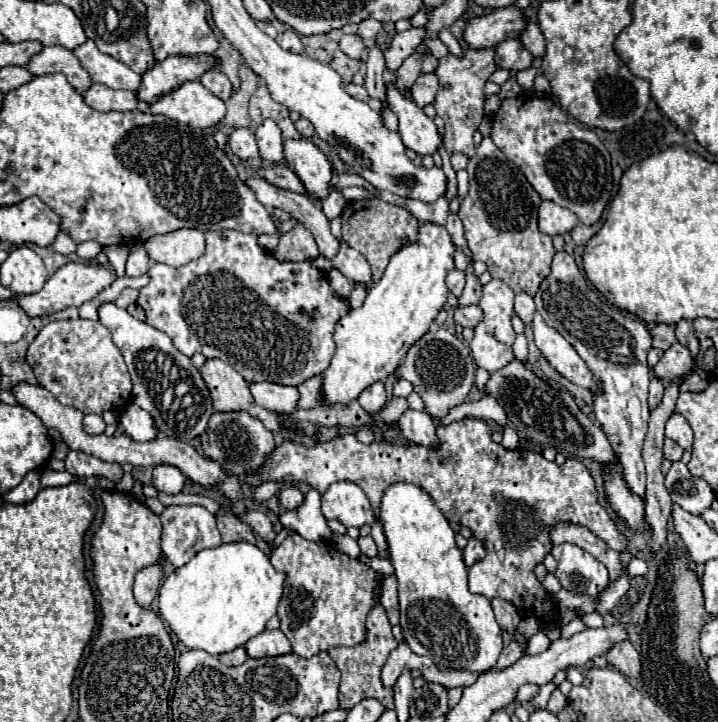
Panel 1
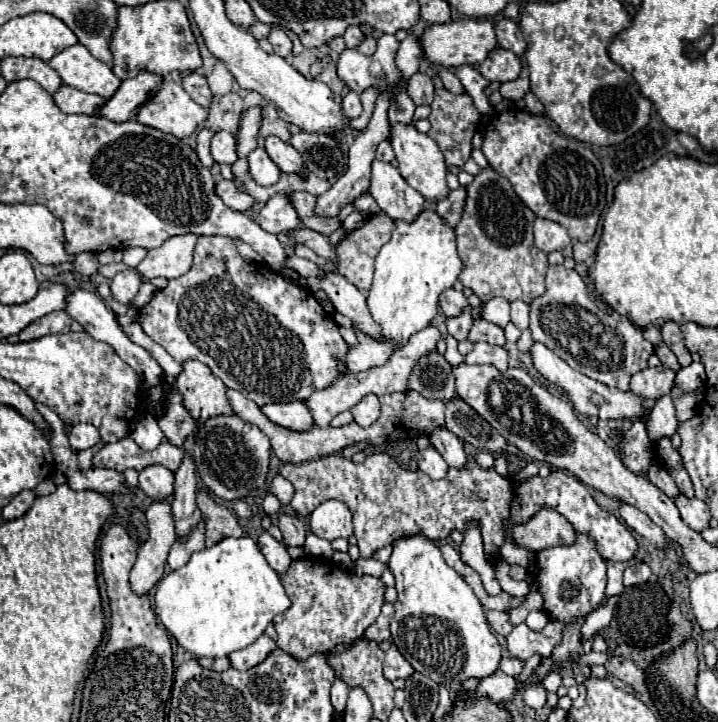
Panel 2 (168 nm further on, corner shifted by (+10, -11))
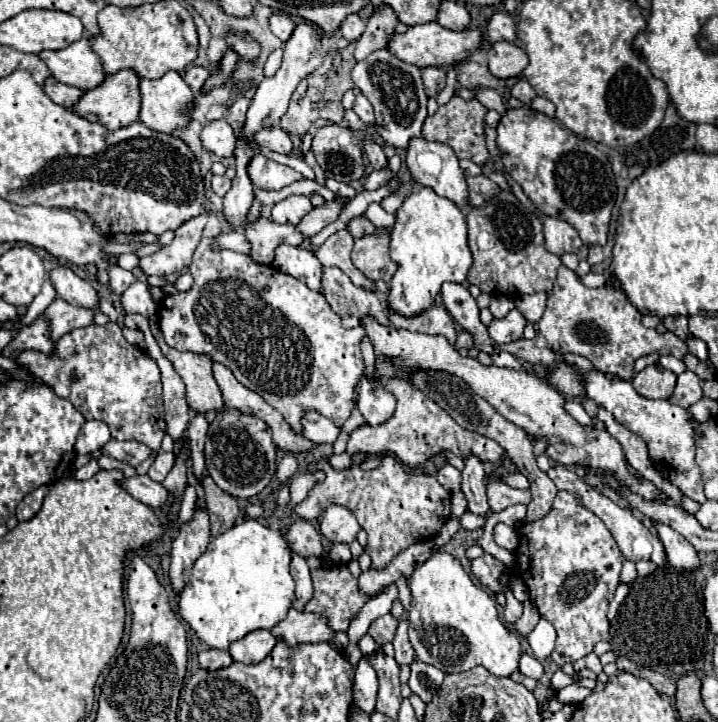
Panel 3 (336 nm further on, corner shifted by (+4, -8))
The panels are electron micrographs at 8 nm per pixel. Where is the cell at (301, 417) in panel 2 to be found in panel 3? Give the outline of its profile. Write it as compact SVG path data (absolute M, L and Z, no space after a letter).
M306 410L300 424L302 424L302 434L316 444L334 444L340 432L338 426L334 426L328 418L324 418L314 410Z

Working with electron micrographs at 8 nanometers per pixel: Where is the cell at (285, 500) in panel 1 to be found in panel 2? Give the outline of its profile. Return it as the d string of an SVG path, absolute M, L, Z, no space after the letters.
M278 515L278 529L282 531L284 545L288 547L304 547L306 541L306 525L298 515Z

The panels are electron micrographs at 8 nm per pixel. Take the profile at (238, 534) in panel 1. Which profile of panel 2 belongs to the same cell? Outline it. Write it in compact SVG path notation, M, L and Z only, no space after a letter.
M198 491L198 507L206 525L206 547L216 545L224 537L240 537L242 529L236 521L236 513L216 503L208 491Z

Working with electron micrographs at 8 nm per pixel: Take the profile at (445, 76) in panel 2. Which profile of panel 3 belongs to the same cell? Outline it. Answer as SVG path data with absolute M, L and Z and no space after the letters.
M476 88L474 94L476 94L476 100L482 102L488 110L496 110L500 114L506 112L506 104L504 104L502 96L496 90L492 90L492 88Z

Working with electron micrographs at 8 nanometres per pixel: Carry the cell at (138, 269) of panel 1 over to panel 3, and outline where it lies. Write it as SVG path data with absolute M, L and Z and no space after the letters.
M132 282L120 296L122 308L126 310L126 314L130 312L138 312L146 318L154 316L156 312L156 302L150 294L150 286L146 282Z

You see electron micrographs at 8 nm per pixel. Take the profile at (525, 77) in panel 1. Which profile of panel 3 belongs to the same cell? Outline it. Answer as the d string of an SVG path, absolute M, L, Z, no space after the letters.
M518 76L518 82L512 86L512 96L518 98L518 100L522 100L524 104L530 104L530 100L536 96L536 92L534 92L534 88L528 84L526 76Z

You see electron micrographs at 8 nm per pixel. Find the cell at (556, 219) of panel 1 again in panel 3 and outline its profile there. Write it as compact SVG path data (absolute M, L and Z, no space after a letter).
M552 216L544 218L544 240L546 240L546 250L558 256L562 256L564 252L578 252L578 248L582 246L576 228Z

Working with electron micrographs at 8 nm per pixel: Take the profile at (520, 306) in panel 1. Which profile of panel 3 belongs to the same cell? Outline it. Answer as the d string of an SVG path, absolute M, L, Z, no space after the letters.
M538 292L538 294L532 294L532 296L520 296L516 300L516 308L524 314L524 318L532 324L536 324L546 308L546 298L548 298L548 292Z

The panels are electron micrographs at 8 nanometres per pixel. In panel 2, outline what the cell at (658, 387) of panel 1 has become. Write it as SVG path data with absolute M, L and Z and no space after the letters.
M642 421L632 423L632 427L624 433L618 443L620 457L624 465L634 473L648 473L652 461L652 445L646 433L646 425Z

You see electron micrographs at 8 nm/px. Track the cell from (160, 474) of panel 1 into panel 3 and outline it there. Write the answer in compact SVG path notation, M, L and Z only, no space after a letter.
M160 452L160 454L154 458L154 462L152 462L150 470L148 470L148 476L150 476L154 482L162 482L162 480L168 476L168 472L172 470L174 460L176 460L176 456L174 456L172 452Z

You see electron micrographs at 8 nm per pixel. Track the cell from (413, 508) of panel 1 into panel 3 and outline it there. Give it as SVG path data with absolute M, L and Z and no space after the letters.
M432 550L430 558L416 562L408 578L412 602L408 610L408 636L420 662L432 664L444 674L458 674L484 666L494 676L510 676L518 670L520 642L498 620L494 600L474 584L460 562L446 552Z

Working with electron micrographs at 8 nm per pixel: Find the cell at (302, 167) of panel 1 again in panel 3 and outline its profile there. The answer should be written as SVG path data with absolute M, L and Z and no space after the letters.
M278 126L264 128L262 132L256 132L254 140L260 146L264 146L268 150L274 150L278 154L292 154L292 150L294 150L294 144L292 144L290 136L282 128L278 128Z

